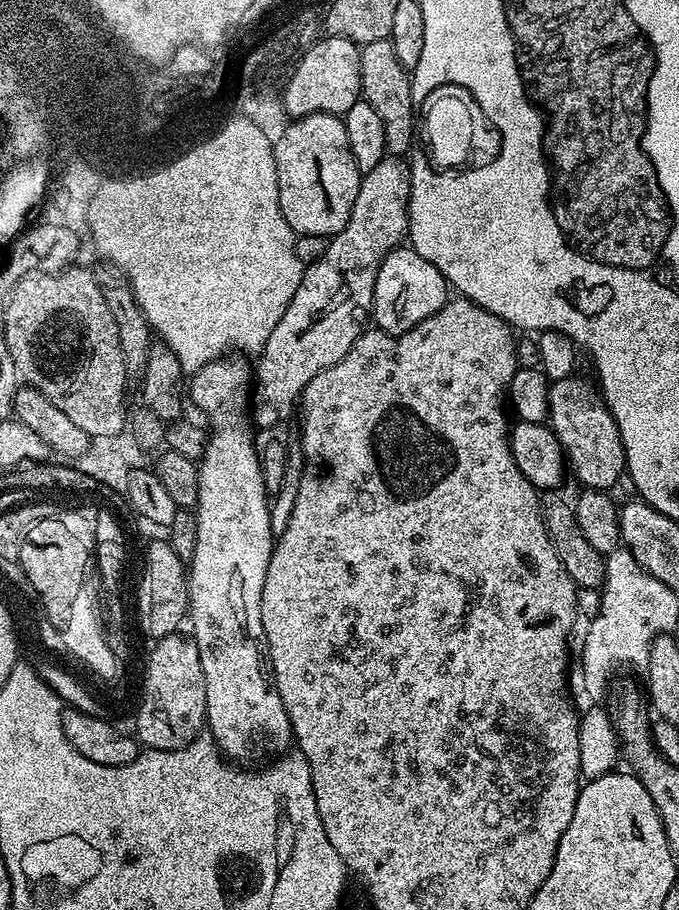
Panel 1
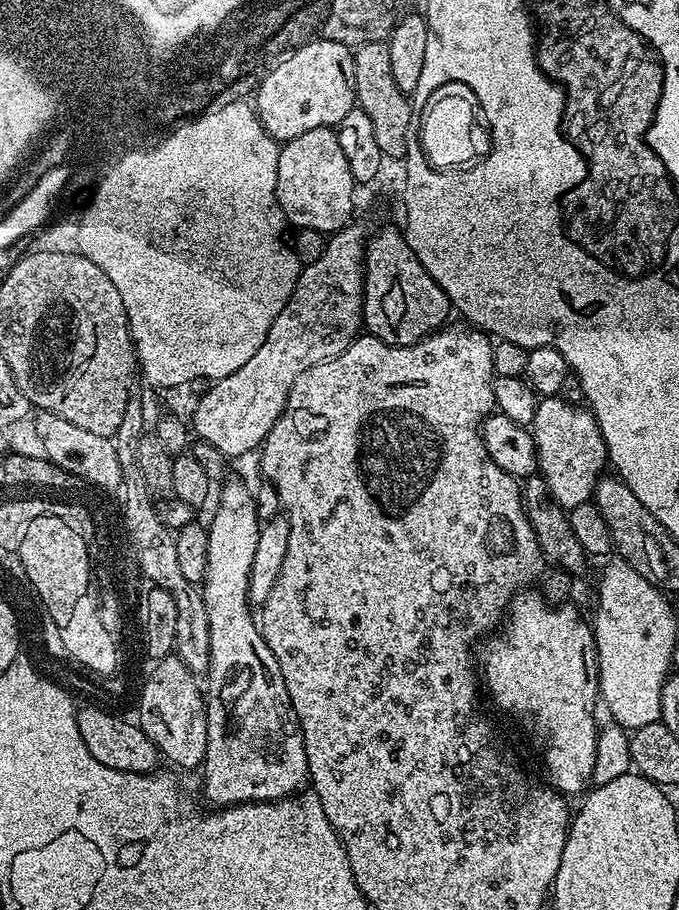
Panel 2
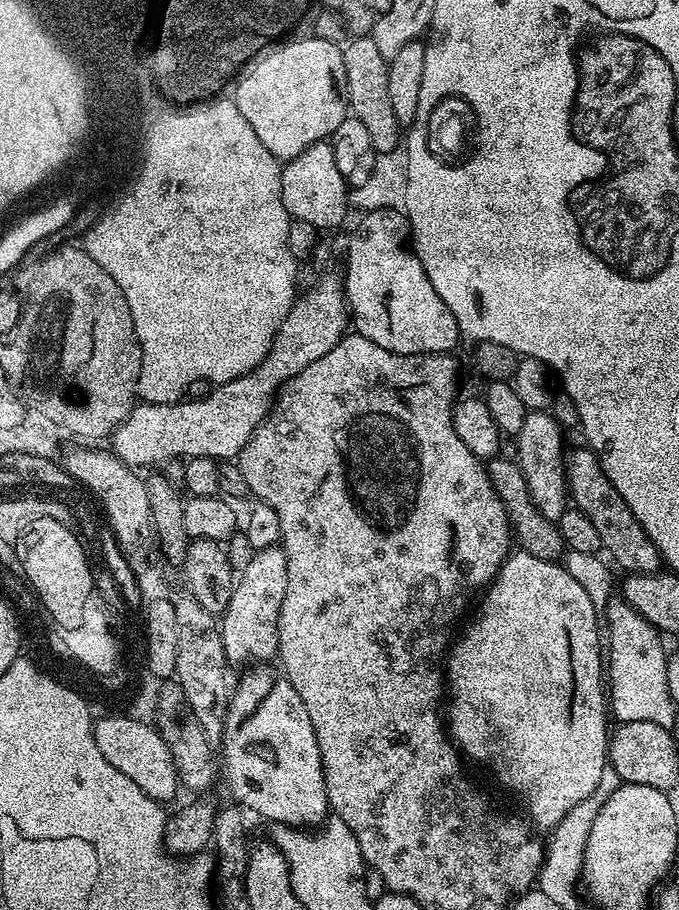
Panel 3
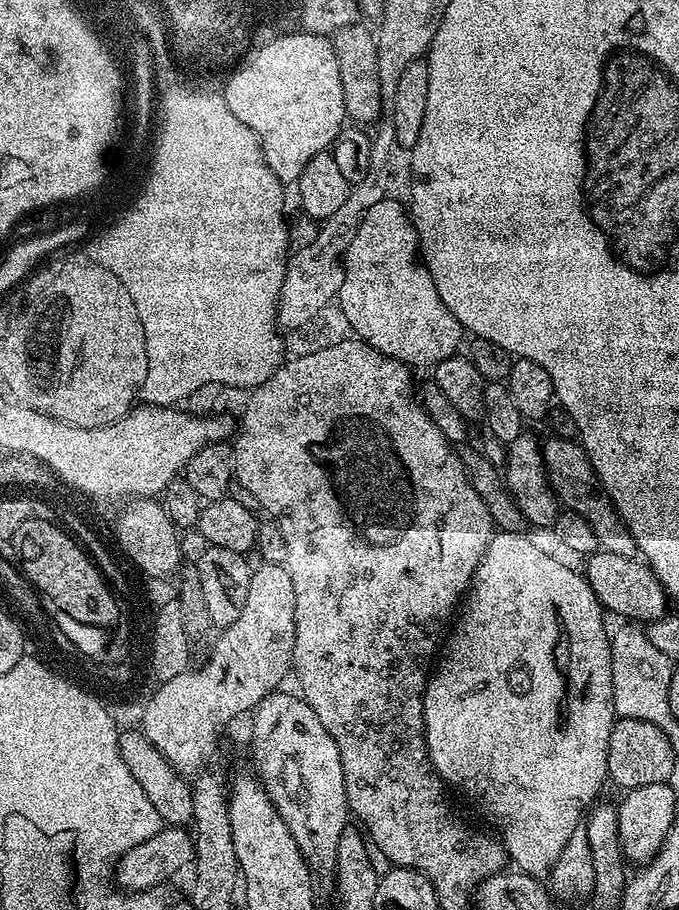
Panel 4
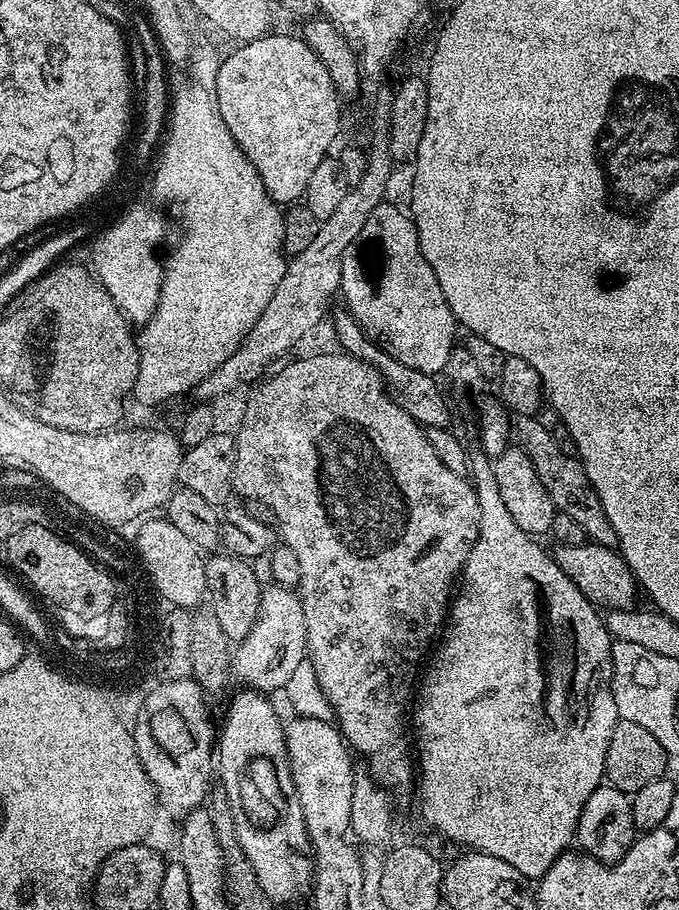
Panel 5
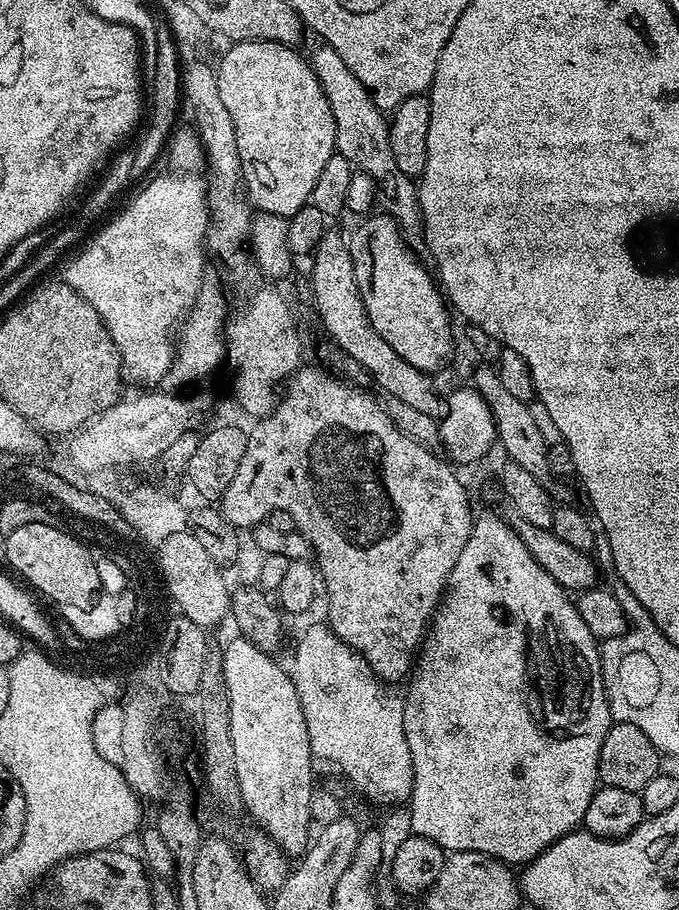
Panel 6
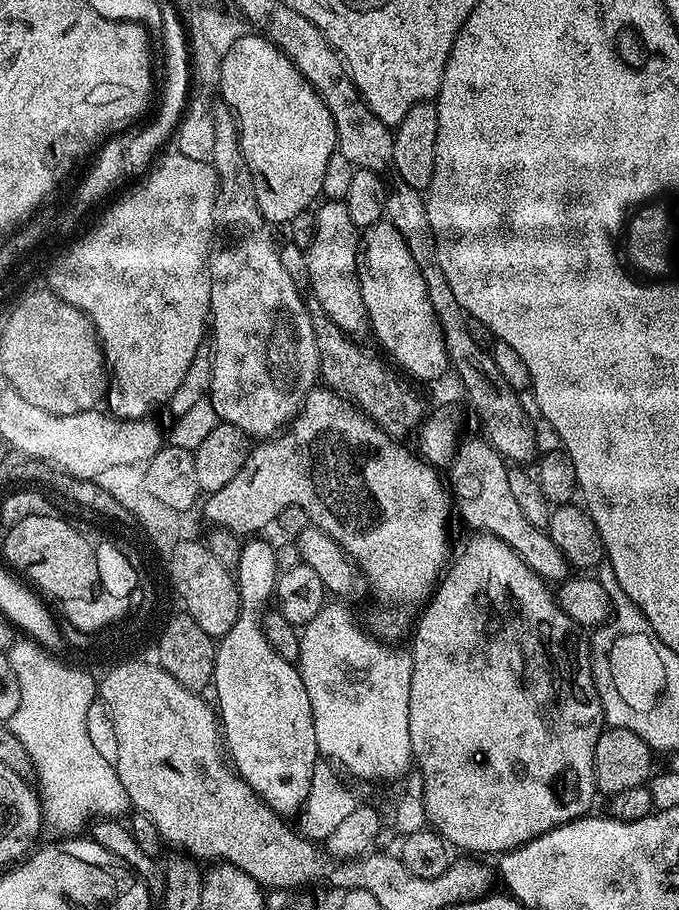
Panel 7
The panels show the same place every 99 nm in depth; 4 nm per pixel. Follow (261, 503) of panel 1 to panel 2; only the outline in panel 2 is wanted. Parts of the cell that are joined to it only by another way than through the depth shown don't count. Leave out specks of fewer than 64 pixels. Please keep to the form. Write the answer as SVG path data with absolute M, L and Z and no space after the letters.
M235 483L223 485L225 488L220 492L220 509L213 514L212 524L207 525L206 574L202 585L210 636L206 673L208 725L202 773L204 796L212 806L263 804L269 800L282 800L299 793L309 783L302 729L296 720L282 670L278 670L278 662L266 646L264 635L254 619L253 605L248 599L250 570L262 524L256 518L256 504L243 483Z

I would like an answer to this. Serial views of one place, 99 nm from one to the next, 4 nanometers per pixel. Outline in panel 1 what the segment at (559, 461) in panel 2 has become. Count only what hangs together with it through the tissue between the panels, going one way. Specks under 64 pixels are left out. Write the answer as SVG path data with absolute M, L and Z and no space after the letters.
M573 374L561 380L551 381L548 390L547 423L564 451L567 467L576 480L588 490L612 490L625 475L624 447L618 434L618 426L604 405L600 389L591 379L583 380Z

